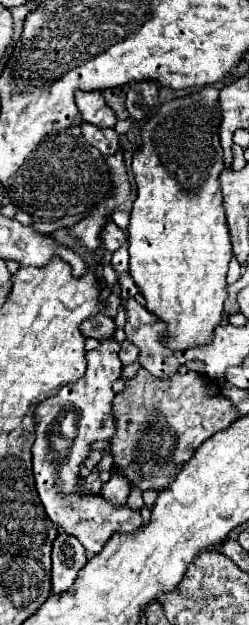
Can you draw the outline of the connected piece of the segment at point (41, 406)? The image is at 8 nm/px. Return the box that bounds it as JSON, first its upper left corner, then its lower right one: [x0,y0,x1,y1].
[32,337,142,555]

